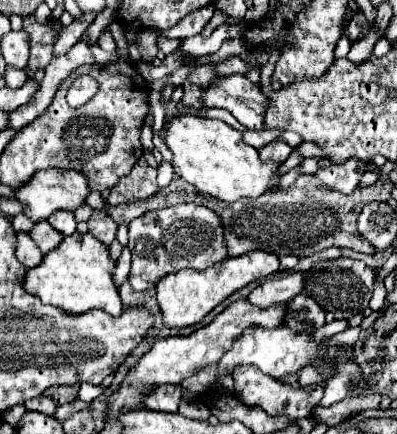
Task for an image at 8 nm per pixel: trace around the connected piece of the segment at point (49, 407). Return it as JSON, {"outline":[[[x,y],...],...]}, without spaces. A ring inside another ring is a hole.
{"outline":[[[37,396],[37,398],[29,400],[29,402],[25,402],[25,408],[27,408],[27,410],[35,410],[35,412],[43,412],[43,414],[53,416],[57,404],[55,404],[55,400],[53,400],[51,396]]]}

